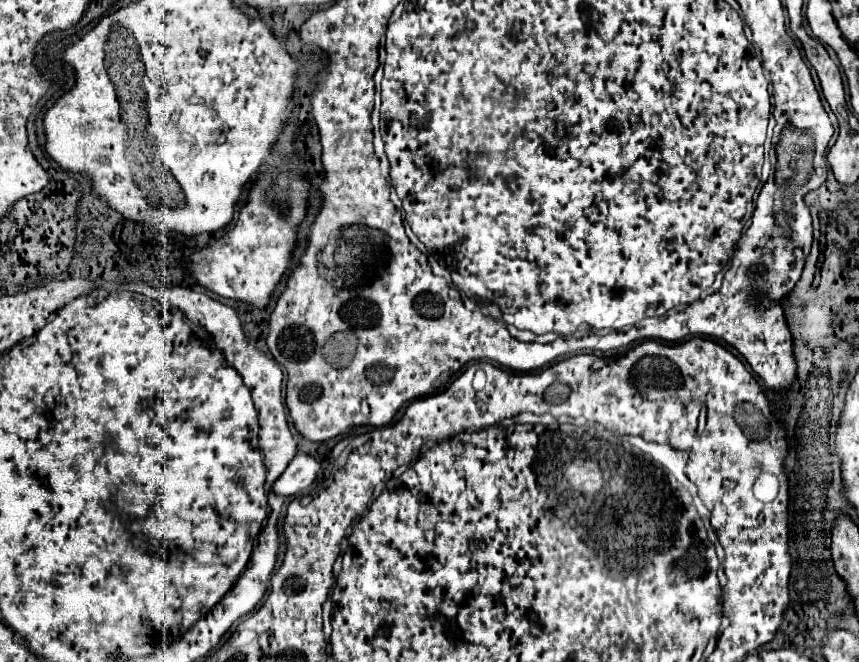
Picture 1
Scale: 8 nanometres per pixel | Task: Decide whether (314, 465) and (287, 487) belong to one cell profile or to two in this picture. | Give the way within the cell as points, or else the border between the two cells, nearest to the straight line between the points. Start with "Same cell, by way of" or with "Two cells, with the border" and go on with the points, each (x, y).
Same cell, by way of (299, 476)

